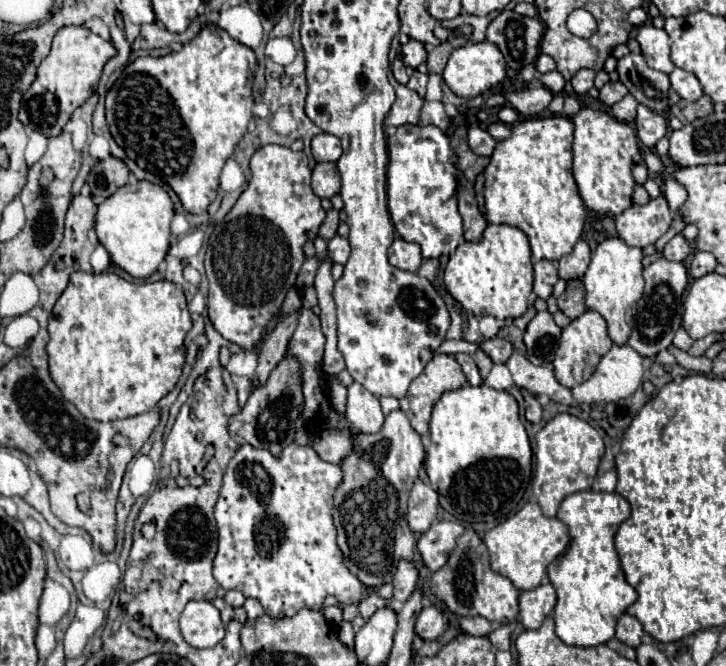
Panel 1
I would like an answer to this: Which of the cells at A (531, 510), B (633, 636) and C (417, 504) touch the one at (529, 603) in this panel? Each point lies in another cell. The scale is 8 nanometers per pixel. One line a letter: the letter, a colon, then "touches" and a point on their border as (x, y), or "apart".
A: touches (533, 588)
B: apart
C: apart

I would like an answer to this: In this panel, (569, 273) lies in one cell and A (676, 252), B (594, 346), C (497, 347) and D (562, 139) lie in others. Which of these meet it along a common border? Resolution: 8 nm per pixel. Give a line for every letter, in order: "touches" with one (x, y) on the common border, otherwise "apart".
A: apart
B: apart
C: apart
D: touches (571, 250)

